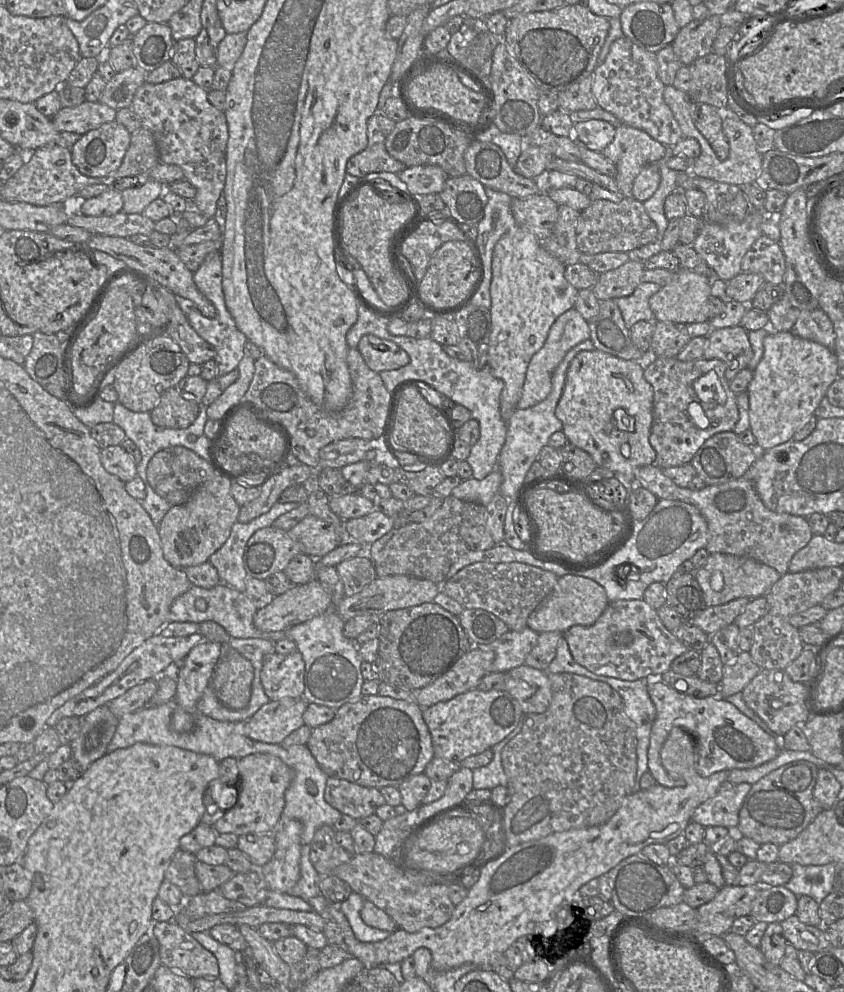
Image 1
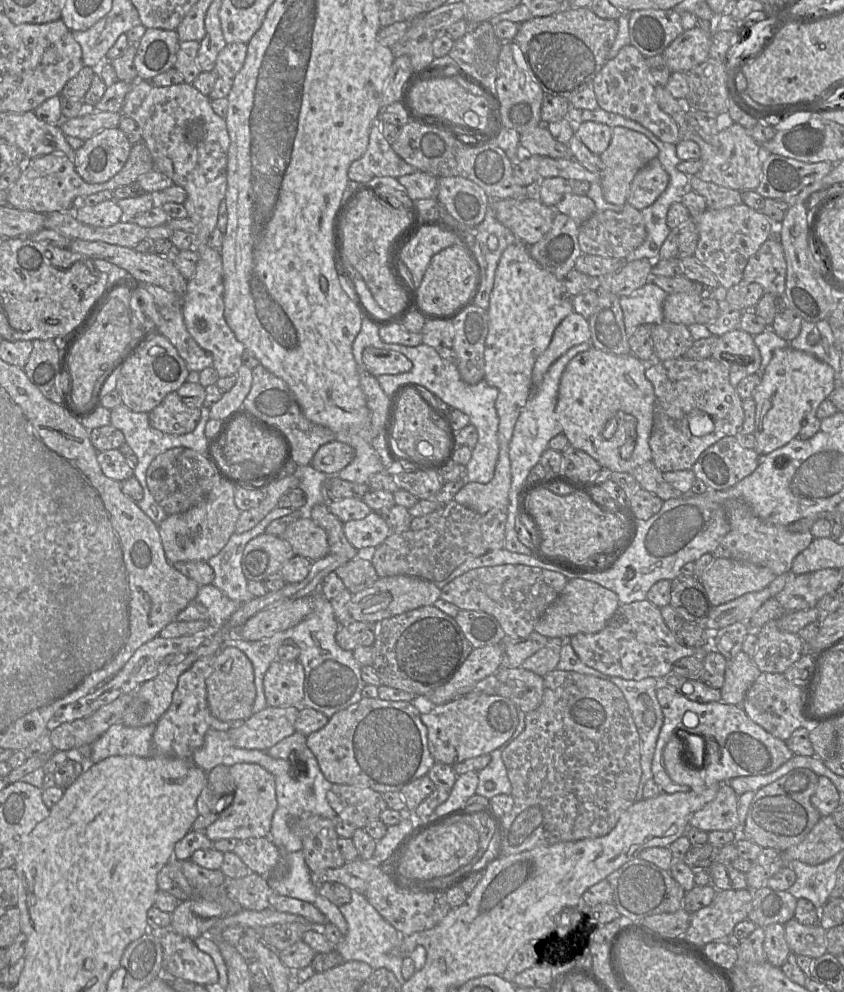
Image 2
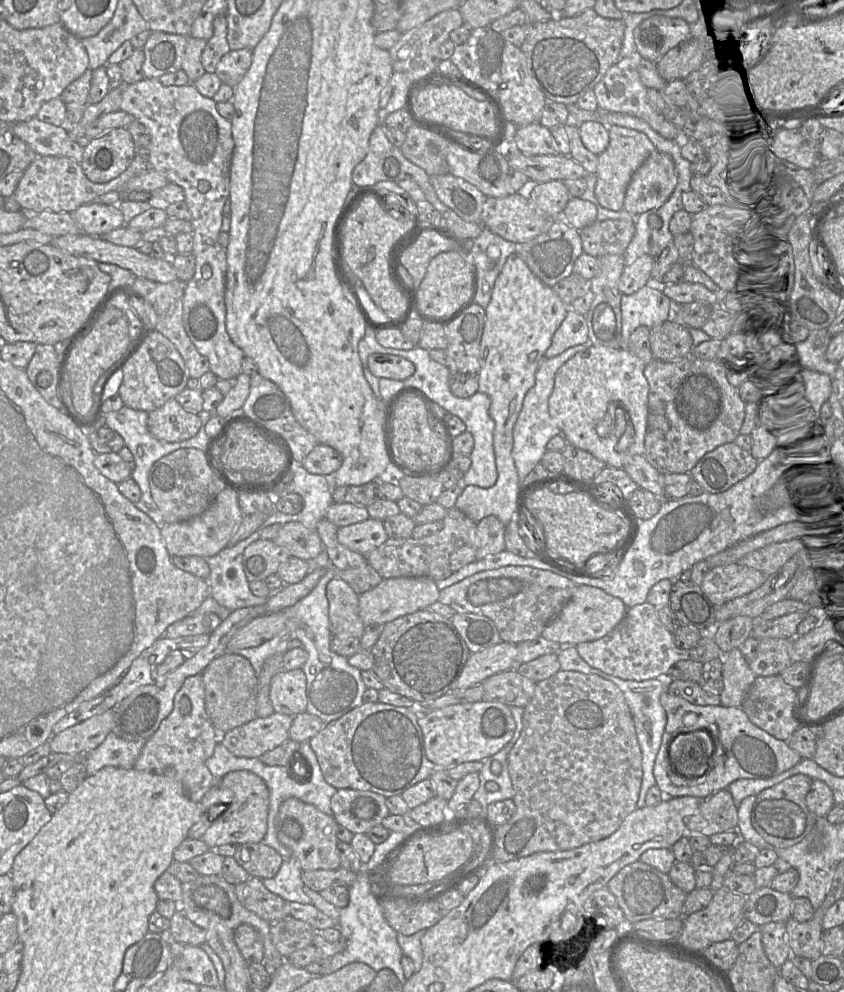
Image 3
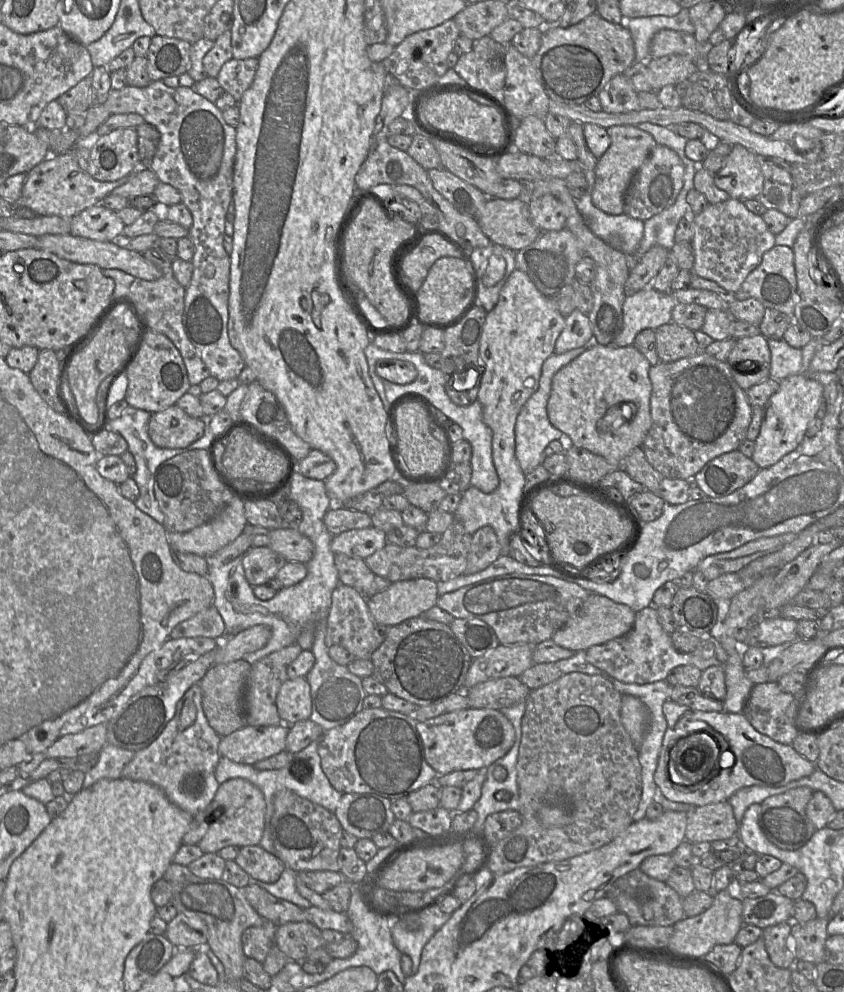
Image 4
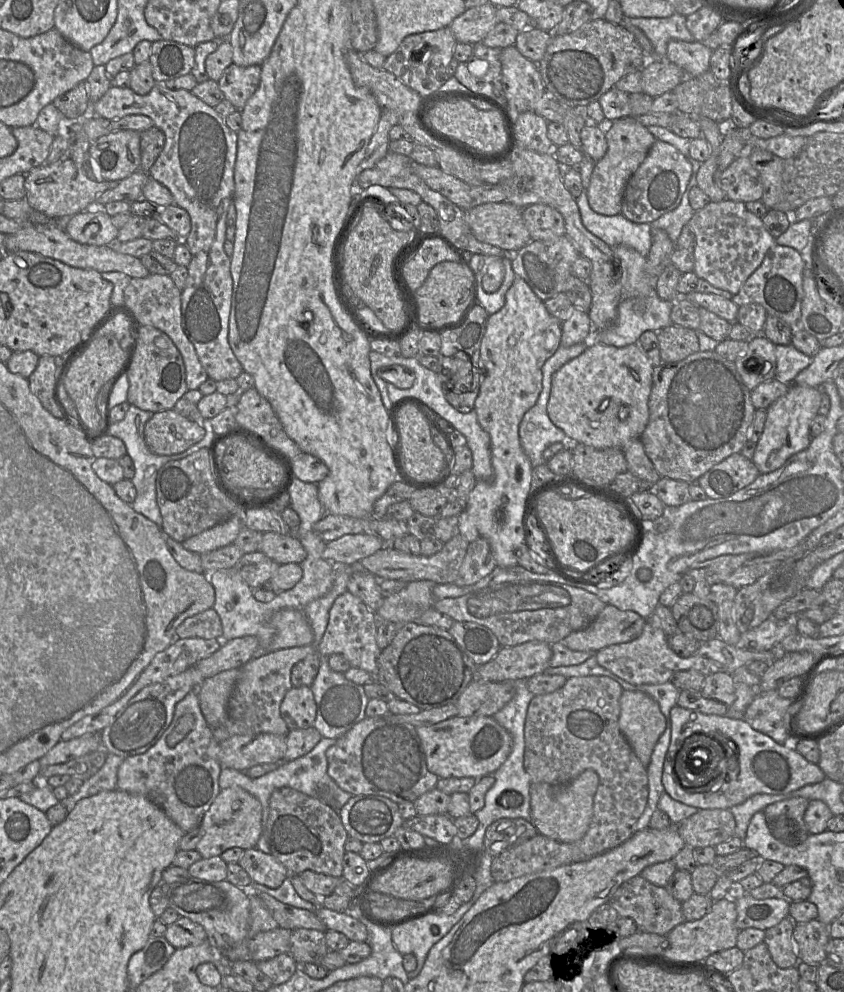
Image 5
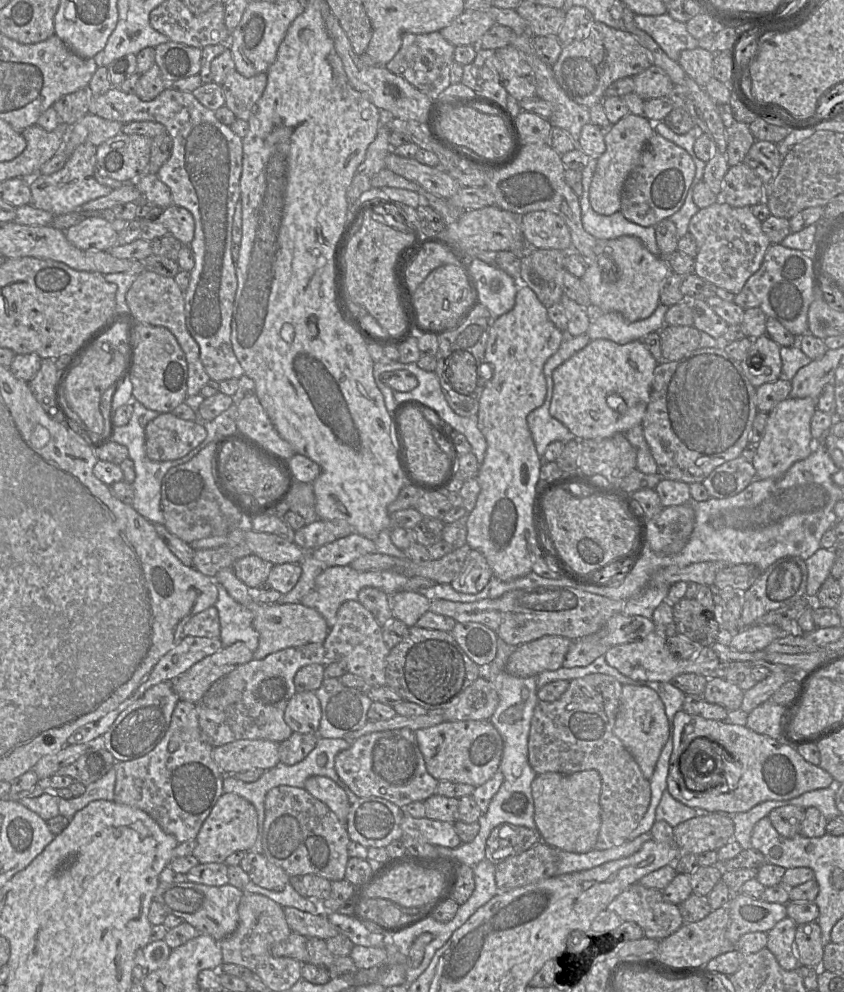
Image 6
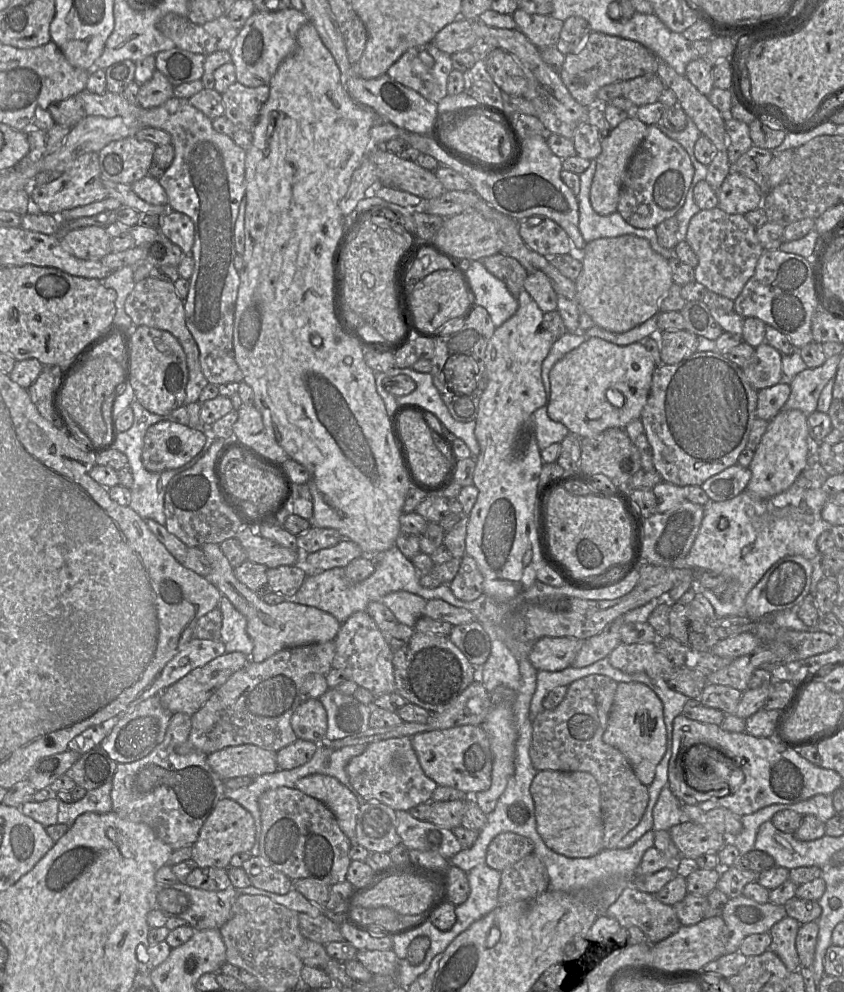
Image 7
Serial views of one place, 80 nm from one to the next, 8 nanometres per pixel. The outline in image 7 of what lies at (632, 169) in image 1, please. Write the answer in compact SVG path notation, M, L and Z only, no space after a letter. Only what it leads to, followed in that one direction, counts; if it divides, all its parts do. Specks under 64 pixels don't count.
M630 115L617 127L603 135L601 140L602 151L596 158L596 171L593 177L590 202L596 213L602 216L617 212L620 191L624 182L628 165L647 135L648 127L642 121Z

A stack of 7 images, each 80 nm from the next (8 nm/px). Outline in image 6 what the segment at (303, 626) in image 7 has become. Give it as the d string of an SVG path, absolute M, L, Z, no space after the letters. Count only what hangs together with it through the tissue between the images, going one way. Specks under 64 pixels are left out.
M232 567L220 570L214 579L225 587L228 593L254 615L253 626L259 633L259 645L254 651L255 659L263 659L269 654L285 648L304 646L309 643L323 644L330 631L325 618L316 610L301 603L261 603L252 589L237 578Z

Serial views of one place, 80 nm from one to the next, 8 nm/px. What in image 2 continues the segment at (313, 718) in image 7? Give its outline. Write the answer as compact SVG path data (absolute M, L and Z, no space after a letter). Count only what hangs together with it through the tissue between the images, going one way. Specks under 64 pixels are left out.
M299 660L273 661L264 676L267 706L302 706L304 681L304 668Z

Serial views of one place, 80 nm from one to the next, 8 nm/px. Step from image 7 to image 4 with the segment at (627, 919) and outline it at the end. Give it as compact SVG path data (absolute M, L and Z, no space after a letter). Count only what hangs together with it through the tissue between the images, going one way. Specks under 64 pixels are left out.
M640 868L619 877L606 896L615 903L618 911L627 915L631 926L673 926L685 917L683 898L666 882L648 876Z

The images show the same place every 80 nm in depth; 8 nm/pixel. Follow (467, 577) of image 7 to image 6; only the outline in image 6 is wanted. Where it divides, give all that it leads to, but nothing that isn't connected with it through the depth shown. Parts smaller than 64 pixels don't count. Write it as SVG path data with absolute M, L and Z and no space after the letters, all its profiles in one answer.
M471 549L451 586L457 592L476 594L485 588L492 576L492 570L485 557L477 550Z

